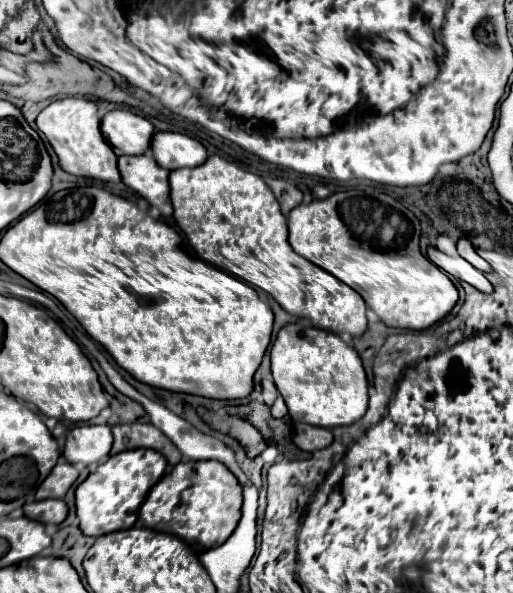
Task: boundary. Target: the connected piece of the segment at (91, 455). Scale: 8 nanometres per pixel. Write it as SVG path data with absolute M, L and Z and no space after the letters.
M77 426L67 434L63 456L69 464L99 464L109 456L113 434L109 426Z

